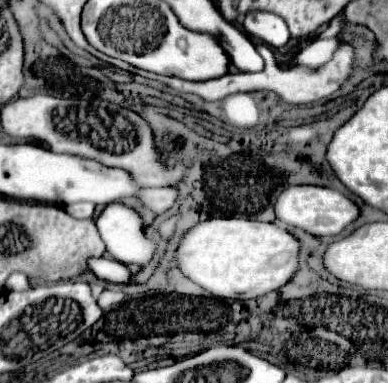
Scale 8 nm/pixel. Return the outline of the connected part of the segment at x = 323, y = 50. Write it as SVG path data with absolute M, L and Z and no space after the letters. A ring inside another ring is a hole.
M341 34L333 36L333 38L317 38L311 40L293 60L295 66L323 66L325 62L329 62L329 58L333 58L333 54L337 52L337 48L343 44Z

